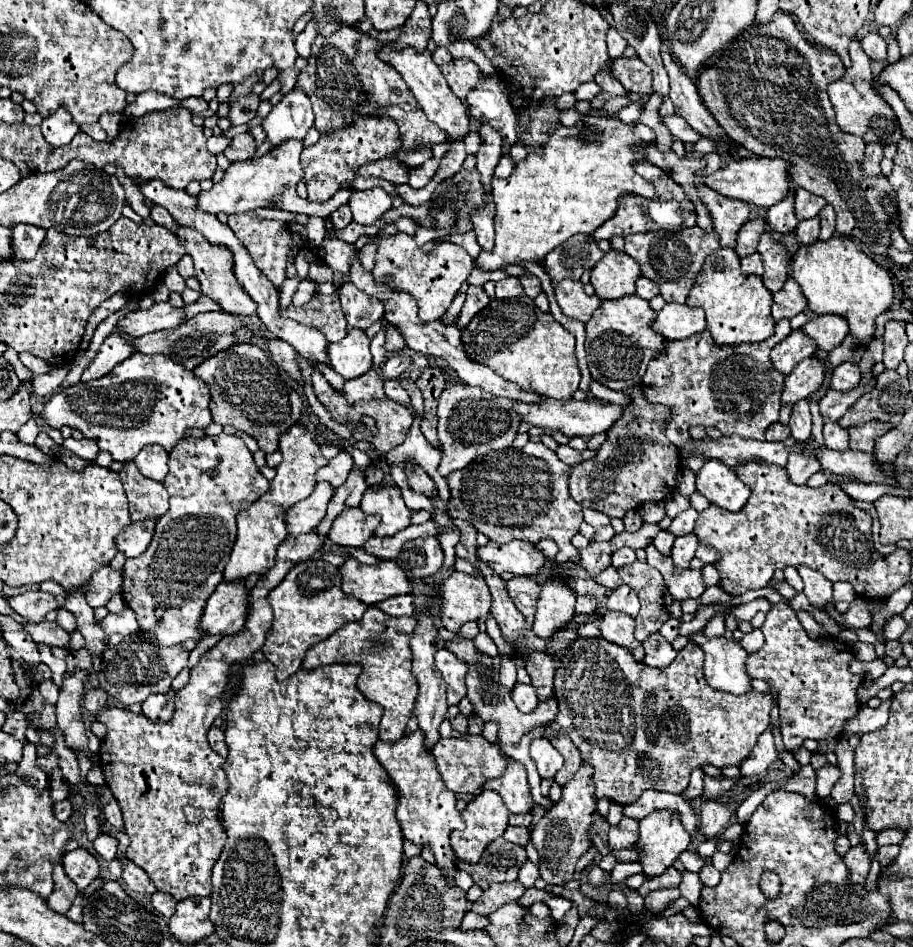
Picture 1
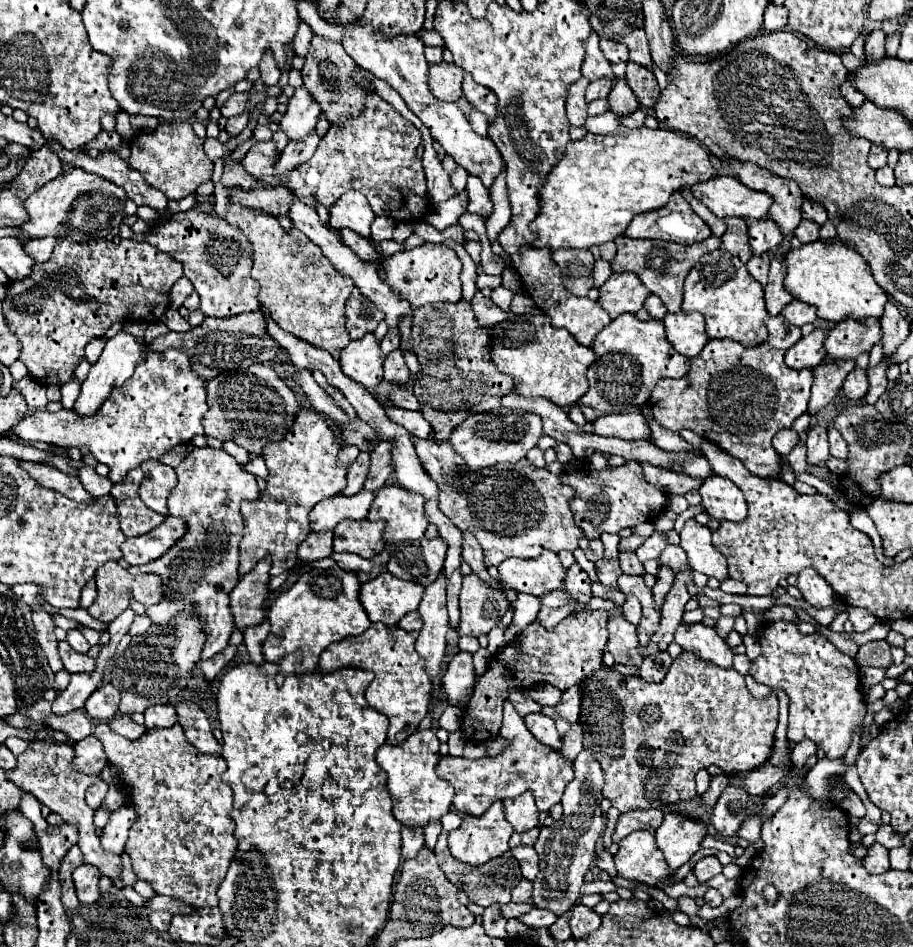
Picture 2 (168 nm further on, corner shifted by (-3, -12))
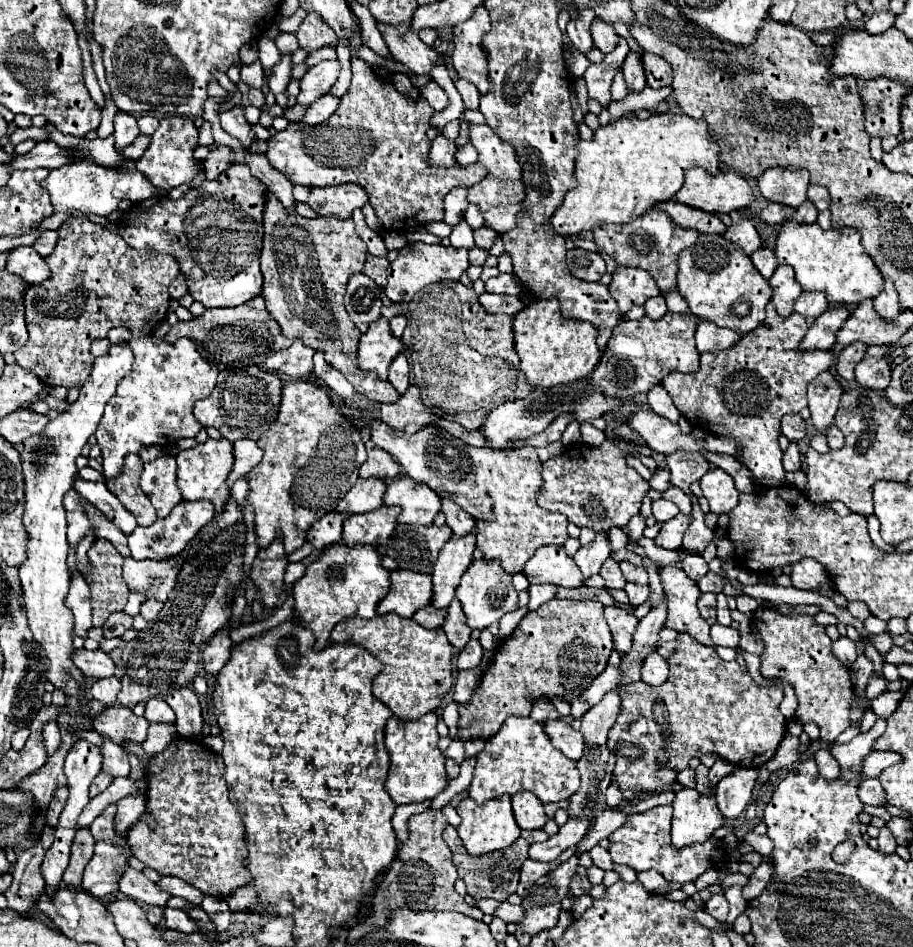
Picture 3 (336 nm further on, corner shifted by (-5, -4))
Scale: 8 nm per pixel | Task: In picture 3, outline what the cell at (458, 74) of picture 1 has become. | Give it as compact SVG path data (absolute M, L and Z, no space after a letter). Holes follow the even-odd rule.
M376 21L376 27L382 33L394 59L406 65L412 73L430 73L440 57L446 59L444 55L438 55L428 45L424 45L418 39L418 33L410 29L410 25L386 25Z

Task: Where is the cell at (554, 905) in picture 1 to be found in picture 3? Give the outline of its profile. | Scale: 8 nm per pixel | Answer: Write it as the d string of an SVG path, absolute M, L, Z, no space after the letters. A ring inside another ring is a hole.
M504 901L496 907L494 917L502 919L504 923L516 923L516 921L522 919L522 907L520 905L510 905L508 901Z

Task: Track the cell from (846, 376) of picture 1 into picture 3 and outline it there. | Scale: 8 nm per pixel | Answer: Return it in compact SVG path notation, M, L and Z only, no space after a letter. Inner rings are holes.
M864 357L856 367L856 381L862 387L884 391L890 385L890 371L892 371L892 365L886 363L884 359Z

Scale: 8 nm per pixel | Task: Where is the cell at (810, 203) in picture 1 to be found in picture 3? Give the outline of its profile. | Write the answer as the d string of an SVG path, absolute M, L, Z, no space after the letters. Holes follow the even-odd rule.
M810 185L808 187L808 201L812 201L818 207L818 211L824 211L830 207L830 193L822 185Z

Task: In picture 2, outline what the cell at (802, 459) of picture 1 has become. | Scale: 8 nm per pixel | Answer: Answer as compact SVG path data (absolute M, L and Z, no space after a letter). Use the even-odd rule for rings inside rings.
M820 425L812 427L810 433L808 433L808 439L806 439L806 445L808 445L808 471L818 467L818 465L824 465L824 461L828 461L830 453L828 453L828 437L826 437L826 429L822 429Z

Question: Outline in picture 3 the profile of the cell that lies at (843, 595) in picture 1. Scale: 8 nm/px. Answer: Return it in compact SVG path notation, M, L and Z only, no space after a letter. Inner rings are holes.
M840 637L838 641L834 641L832 643L832 649L834 649L834 655L838 655L838 659L844 663L844 665L848 665L848 669L850 669L850 665L856 661L856 657L858 657L858 653L856 653L856 643L854 641L850 641L848 637Z

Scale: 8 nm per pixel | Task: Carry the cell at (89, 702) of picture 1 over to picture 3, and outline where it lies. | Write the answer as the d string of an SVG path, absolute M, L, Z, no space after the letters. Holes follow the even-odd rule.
M108 677L108 679L96 679L90 687L90 695L98 701L102 701L104 705L114 705L116 703L116 695L120 691L120 679L118 677Z

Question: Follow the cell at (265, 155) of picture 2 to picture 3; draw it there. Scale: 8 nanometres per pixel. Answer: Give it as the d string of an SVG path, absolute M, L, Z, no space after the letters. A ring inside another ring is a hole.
M352 35L350 39L350 53L352 53L352 83L350 89L344 93L340 107L336 113L326 119L322 125L316 127L300 127L290 123L284 131L276 133L268 141L268 161L280 173L284 173L292 183L300 183L306 187L326 187L326 185L340 185L340 183L356 183L368 193L368 201L372 203L382 227L386 231L412 231L416 227L442 221L444 219L444 197L454 187L470 187L486 177L486 167L472 163L472 165L454 165L454 167L436 167L428 165L428 151L432 141L426 137L430 127L430 119L434 109L428 101L418 95L418 99L410 99L402 95L388 77L376 75L366 61L358 57L358 49L362 47L362 39Z

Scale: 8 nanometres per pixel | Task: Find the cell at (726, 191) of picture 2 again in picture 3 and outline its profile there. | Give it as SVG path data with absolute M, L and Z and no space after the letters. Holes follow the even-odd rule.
M690 169L674 199L706 213L730 213L748 207L754 195L748 181L734 171L708 175L704 169Z

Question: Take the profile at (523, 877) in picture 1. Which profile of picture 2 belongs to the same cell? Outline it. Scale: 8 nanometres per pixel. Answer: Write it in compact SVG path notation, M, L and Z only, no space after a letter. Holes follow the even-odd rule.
M518 845L518 847L510 849L510 851L518 859L520 869L522 869L522 875L528 881L534 881L536 879L536 873L538 873L538 857L536 857L536 851L532 847L526 847L526 845Z

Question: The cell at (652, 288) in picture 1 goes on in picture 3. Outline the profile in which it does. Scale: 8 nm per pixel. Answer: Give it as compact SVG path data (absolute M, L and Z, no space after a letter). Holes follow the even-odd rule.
M662 295L648 299L648 301L644 303L644 309L646 309L646 317L650 317L650 319L654 319L654 321L656 321L656 319L662 319L662 317L668 313L666 301L664 301Z

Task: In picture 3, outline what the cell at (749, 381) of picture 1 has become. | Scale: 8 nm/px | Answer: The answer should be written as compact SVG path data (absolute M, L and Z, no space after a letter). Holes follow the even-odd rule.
M768 303L768 305L766 305L766 325L758 325L754 331L746 333L744 339L742 339L738 345L734 345L732 349L718 351L718 353L702 353L702 365L700 365L700 371L698 371L698 373L670 373L670 375L666 375L666 377L662 379L662 385L664 385L664 389L668 391L668 395L672 397L676 409L690 421L692 427L698 427L698 429L702 429L702 431L706 431L706 433L732 435L732 437L736 437L736 439L740 441L742 453L738 455L738 459L754 473L754 477L756 477L756 479L760 481L760 485L764 485L764 487L774 487L774 485L784 485L784 483L786 483L786 477L784 477L786 471L782 469L782 451L780 451L780 447L778 447L780 419L782 419L786 413L798 413L800 409L808 407L808 401L806 401L806 387L808 387L808 383L810 383L816 375L820 375L822 371L828 371L828 369L834 365L834 353L832 353L832 351L820 351L820 349L818 349L818 351L816 351L816 349L808 351L808 349L800 349L800 341L804 339L806 331L808 331L808 325L806 325L806 319L804 319L802 315L792 313L788 319L784 319L784 317L780 317L780 315L776 313L774 305Z

